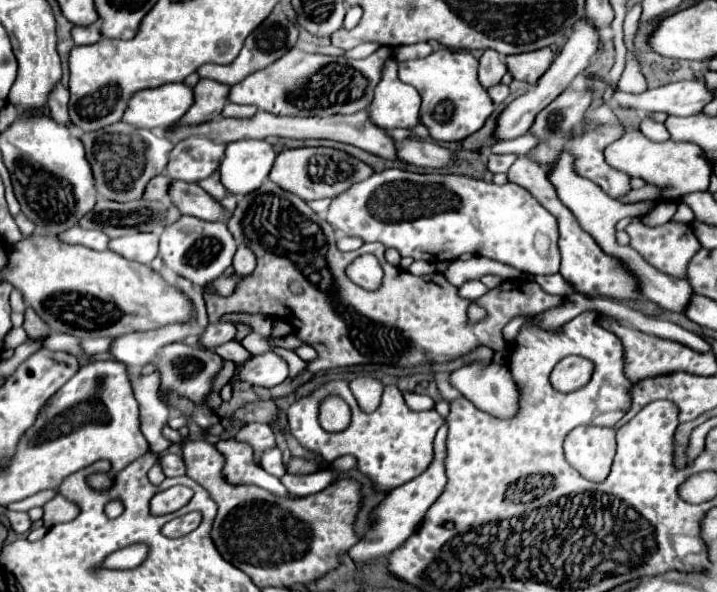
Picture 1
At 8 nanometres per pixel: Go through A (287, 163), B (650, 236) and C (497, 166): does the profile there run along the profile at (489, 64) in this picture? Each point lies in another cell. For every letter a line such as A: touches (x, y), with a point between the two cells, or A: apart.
A: apart
B: apart
C: apart

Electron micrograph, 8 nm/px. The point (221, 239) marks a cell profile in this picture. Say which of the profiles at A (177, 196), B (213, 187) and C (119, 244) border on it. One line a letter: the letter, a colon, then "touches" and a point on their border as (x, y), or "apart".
A: touches (200, 218)
B: apart
C: touches (158, 243)

